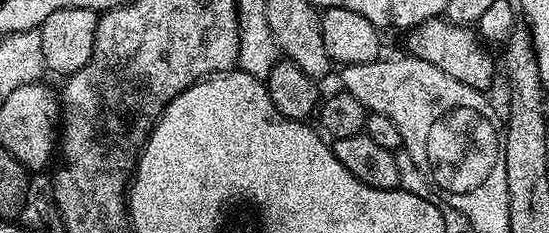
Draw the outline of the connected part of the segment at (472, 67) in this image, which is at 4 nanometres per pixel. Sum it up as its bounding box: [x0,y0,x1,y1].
[406,17,497,91]

